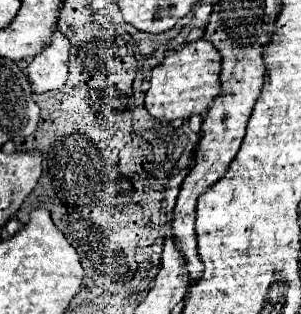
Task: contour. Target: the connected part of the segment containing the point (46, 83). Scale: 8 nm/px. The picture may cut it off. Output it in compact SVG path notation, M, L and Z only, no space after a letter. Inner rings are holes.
M56 29L52 43L28 63L28 77L36 93L60 89L68 75L70 41Z

